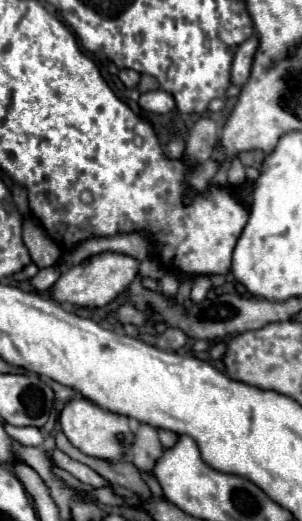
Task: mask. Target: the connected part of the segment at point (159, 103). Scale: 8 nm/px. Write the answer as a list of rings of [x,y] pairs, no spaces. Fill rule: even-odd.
[[[154,90],[154,92],[144,92],[140,94],[138,106],[144,112],[154,112],[154,114],[166,114],[170,110],[174,110],[174,98],[172,94],[164,92],[164,90]]]

